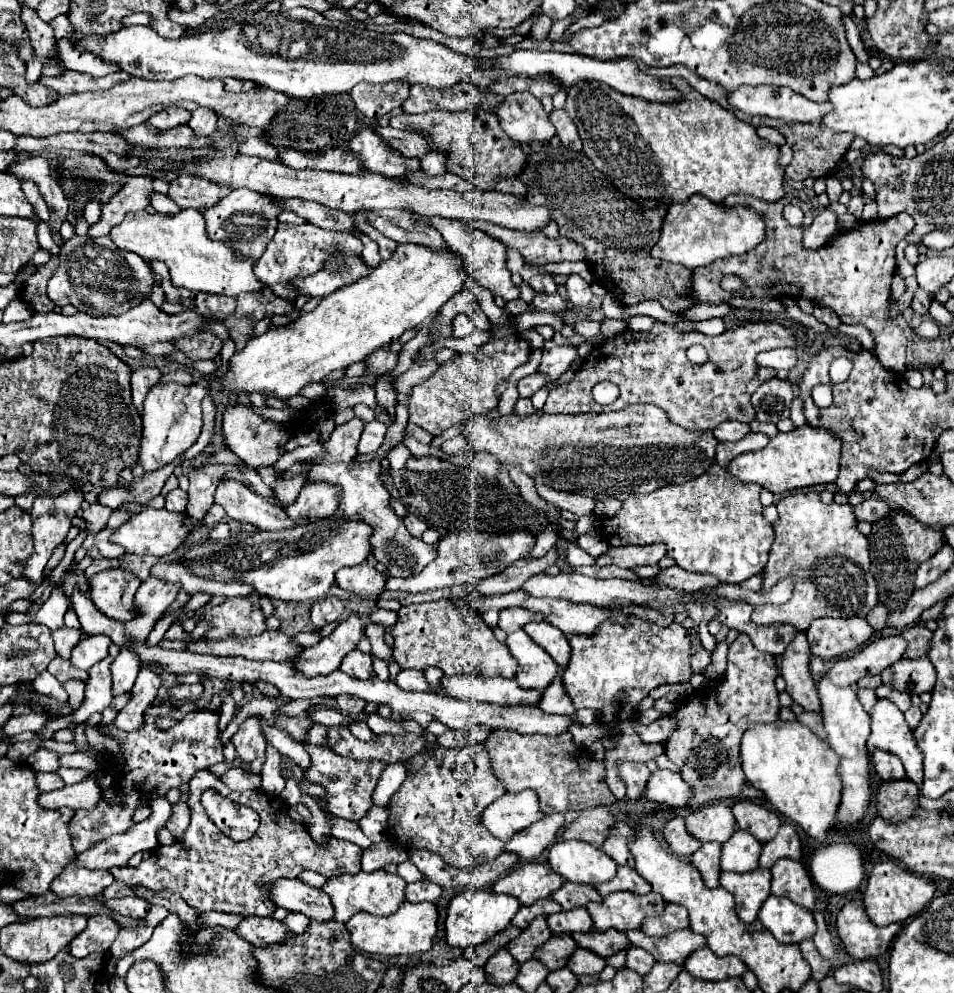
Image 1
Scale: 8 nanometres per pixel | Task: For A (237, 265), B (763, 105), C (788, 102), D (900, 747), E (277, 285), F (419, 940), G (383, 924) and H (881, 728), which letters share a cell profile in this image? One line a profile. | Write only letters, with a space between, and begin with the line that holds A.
A
B C
D H
E
F G

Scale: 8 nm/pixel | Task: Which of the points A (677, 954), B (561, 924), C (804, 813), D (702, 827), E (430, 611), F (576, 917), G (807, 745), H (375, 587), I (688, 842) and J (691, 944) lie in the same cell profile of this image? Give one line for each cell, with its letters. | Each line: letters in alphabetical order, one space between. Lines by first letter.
A J
B F
C G
D
E
H
I

